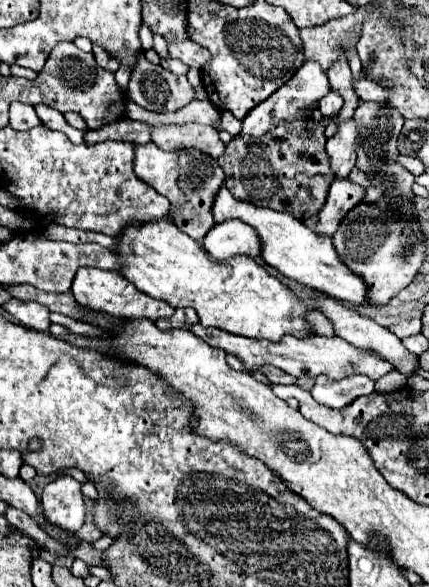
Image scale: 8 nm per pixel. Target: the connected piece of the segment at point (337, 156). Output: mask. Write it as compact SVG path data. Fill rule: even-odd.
M350 119L346 123L338 123L336 137L328 139L326 143L330 169L336 179L348 177L348 173L356 163L356 135L358 135L358 125L354 119Z

